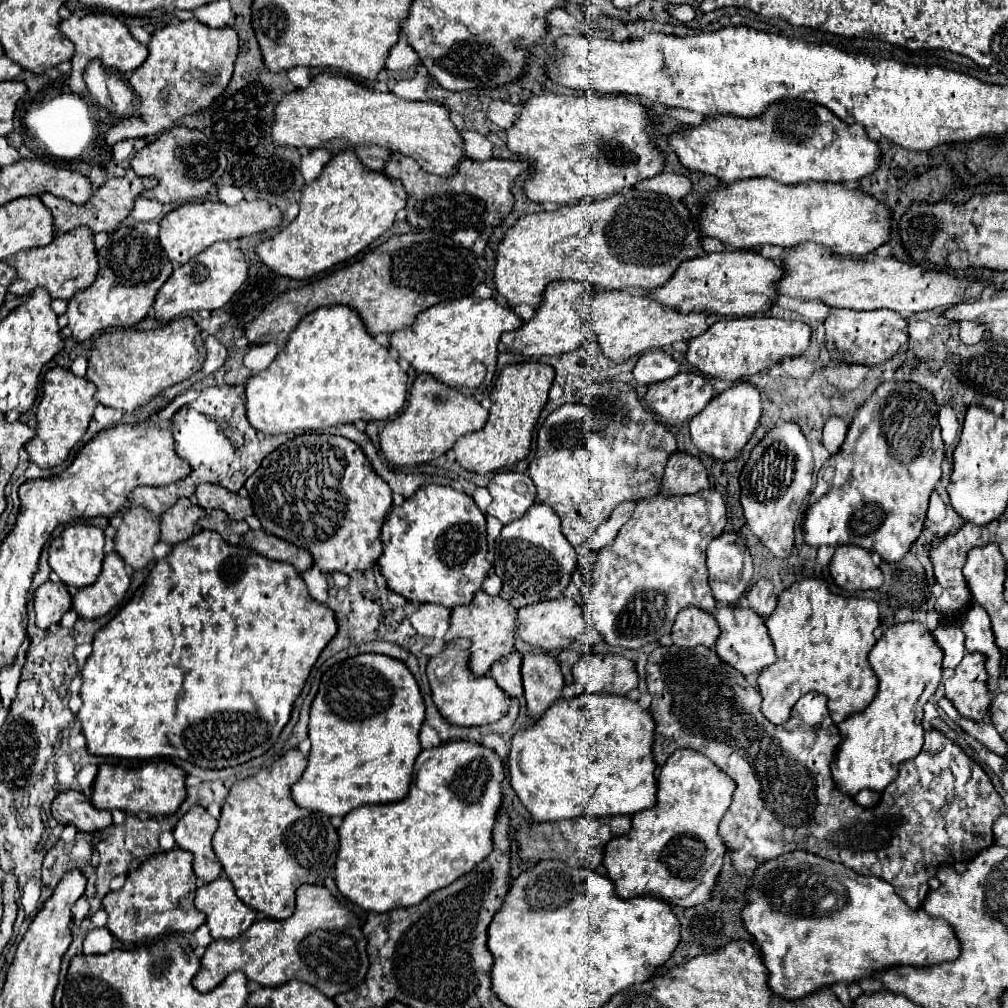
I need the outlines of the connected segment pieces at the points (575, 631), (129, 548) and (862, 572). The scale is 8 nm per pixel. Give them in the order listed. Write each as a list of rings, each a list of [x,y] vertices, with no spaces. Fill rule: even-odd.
[[[561,598],[561,600],[547,600],[547,602],[537,602],[535,606],[519,608],[517,612],[517,634],[521,640],[525,640],[531,646],[537,646],[541,650],[563,650],[575,640],[583,636],[587,622],[583,618],[581,606],[575,604],[571,598]]]
[[[129,508],[123,514],[123,524],[115,534],[115,552],[129,564],[133,570],[143,570],[153,560],[153,546],[159,542],[159,524],[153,522],[153,516],[145,508]]]
[[[839,546],[829,564],[833,580],[843,590],[879,590],[883,586],[883,572],[873,564],[871,550],[863,550],[861,546]]]

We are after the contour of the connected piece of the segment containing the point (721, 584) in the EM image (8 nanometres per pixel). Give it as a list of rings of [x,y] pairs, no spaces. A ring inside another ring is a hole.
[[[723,532],[707,548],[709,586],[721,604],[735,604],[747,590],[753,576],[753,558],[745,538],[737,532]]]

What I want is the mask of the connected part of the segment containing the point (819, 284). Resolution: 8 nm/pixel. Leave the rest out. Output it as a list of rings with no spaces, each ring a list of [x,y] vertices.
[[[813,242],[787,248],[783,256],[783,270],[785,274],[779,278],[779,282],[775,282],[775,290],[779,294],[801,300],[817,300],[831,308],[889,308],[901,314],[915,314],[941,306],[953,306],[965,300],[977,300],[985,286],[983,282],[959,280],[949,272],[909,266],[895,258],[881,258],[875,252],[865,256],[839,256]]]

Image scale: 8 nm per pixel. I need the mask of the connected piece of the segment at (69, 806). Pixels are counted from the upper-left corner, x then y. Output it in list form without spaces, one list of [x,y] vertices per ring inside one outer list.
[[[75,790],[61,792],[53,804],[51,814],[61,824],[71,824],[81,832],[95,832],[111,824],[111,812],[109,810],[97,810],[91,806],[91,802]]]

